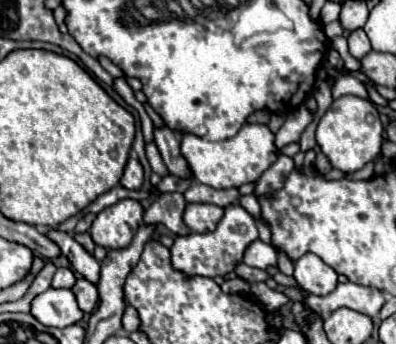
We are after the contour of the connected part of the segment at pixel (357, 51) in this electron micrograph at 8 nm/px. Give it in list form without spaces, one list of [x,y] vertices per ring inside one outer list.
[[[355,29],[349,33],[347,37],[349,41],[349,53],[355,57],[355,59],[363,59],[367,53],[373,51],[371,47],[371,41],[367,39],[367,33],[363,29]]]

